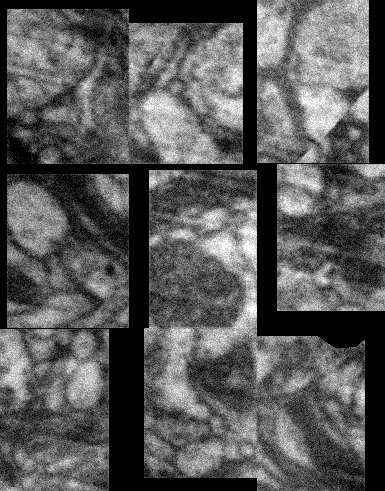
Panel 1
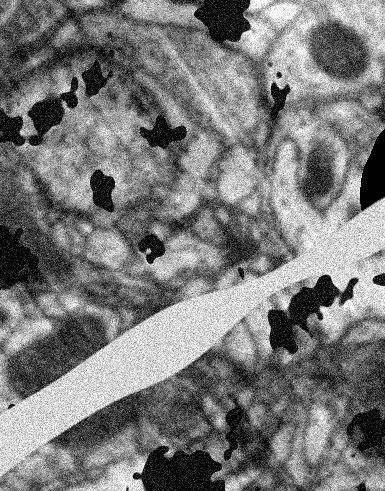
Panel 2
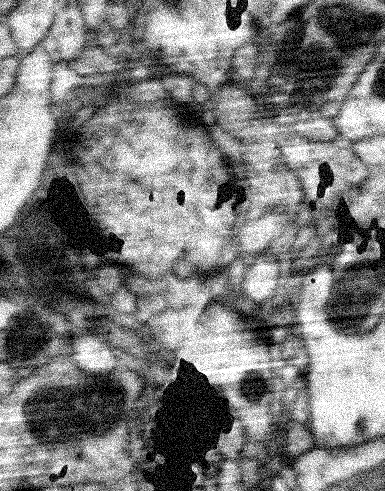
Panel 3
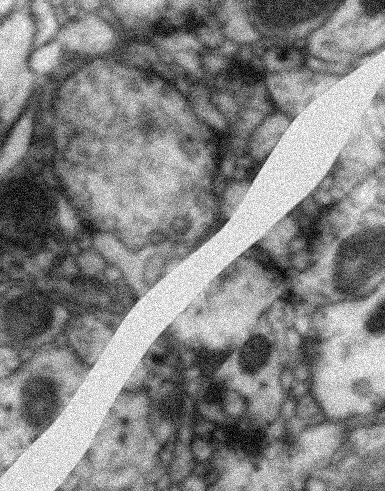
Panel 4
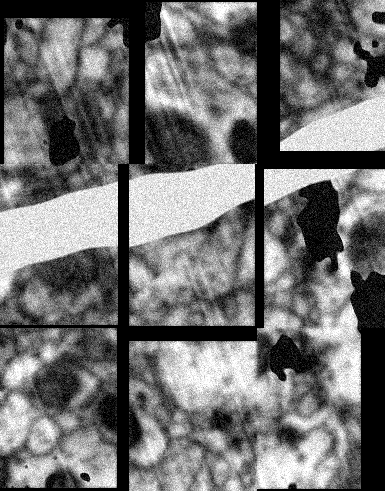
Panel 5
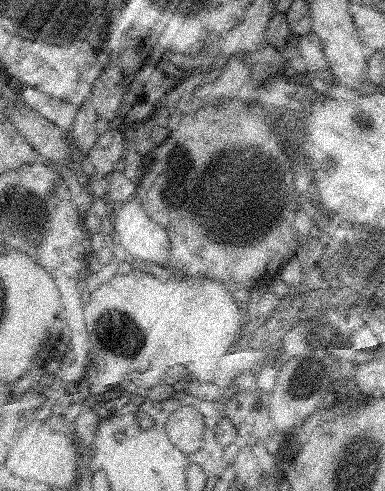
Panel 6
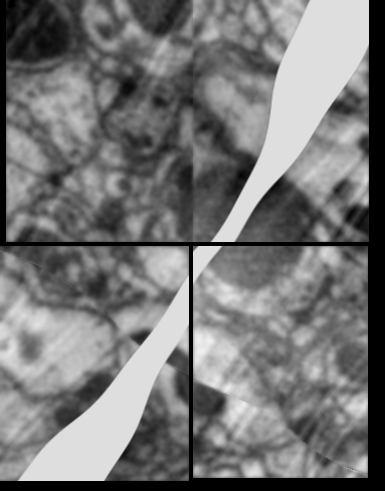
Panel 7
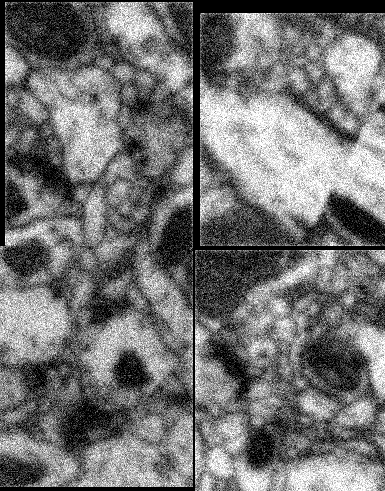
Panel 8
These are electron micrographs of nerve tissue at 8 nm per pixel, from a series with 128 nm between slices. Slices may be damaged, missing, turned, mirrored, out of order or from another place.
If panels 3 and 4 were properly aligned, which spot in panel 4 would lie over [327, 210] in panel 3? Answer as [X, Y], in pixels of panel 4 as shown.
[352, 163]

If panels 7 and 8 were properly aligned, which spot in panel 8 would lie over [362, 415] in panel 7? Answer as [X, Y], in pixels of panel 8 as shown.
[335, 421]

